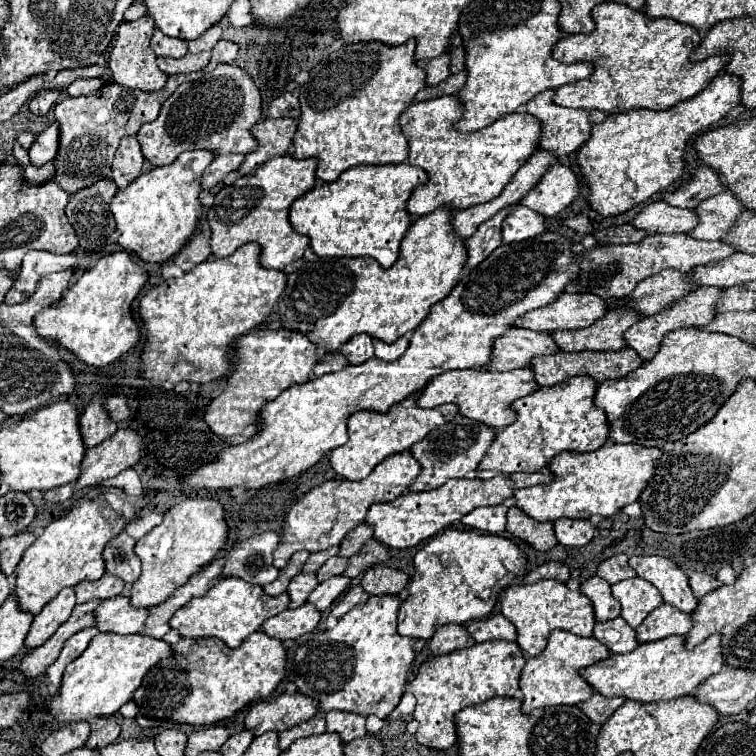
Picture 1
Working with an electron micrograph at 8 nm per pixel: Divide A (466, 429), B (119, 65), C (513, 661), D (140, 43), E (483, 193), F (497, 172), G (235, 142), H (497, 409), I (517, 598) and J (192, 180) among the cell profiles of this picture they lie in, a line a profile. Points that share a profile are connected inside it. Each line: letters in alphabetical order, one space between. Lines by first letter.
A
B D
C
E F
G
H
I
J

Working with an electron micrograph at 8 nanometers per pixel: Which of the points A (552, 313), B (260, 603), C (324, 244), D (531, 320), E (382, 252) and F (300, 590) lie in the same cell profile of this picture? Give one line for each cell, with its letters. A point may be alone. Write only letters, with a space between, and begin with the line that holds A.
A D
B
C E
F

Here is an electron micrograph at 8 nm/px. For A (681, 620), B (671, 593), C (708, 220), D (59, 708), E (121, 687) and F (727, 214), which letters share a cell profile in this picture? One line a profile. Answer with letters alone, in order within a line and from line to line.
A
B
C F
D E

